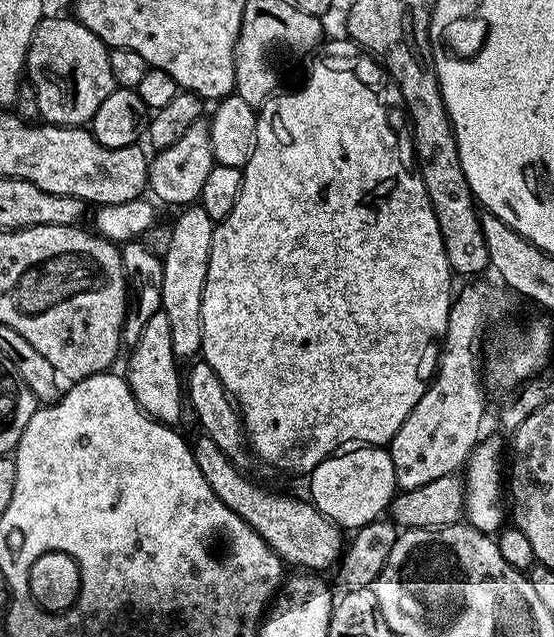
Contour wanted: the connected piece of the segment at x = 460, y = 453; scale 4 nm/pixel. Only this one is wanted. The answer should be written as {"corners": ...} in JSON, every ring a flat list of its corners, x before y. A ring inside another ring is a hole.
{"corners":[[483,281,468,282,471,284,454,296,447,333,441,339,443,356,439,359,439,372,435,380,430,380,421,401,413,405,413,413,405,417,405,425,397,429,390,441,395,485,399,491,417,489,417,485,429,485,429,481,437,481,437,477,456,474,481,438,479,430,487,411,487,395,483,392,484,376,483,379,479,376,479,350,491,319,507,307,508,292,479,282]]}

